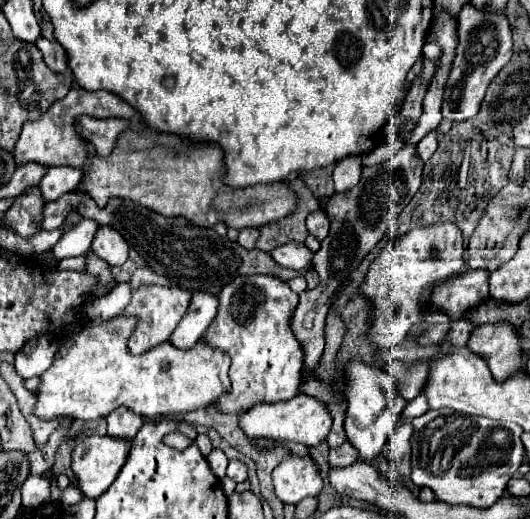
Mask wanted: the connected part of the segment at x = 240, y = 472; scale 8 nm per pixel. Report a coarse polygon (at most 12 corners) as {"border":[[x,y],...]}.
{"border":[[230,460],[228,476],[234,482],[248,478],[246,464],[240,460]]}

